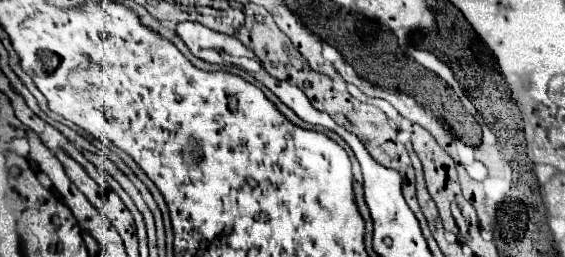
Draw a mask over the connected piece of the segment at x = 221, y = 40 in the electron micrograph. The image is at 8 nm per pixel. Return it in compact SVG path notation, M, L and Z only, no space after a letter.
M192 21L178 23L176 33L186 43L186 47L192 51L192 55L206 63L222 65L228 57L250 53L238 39L212 31L200 23L192 23Z

